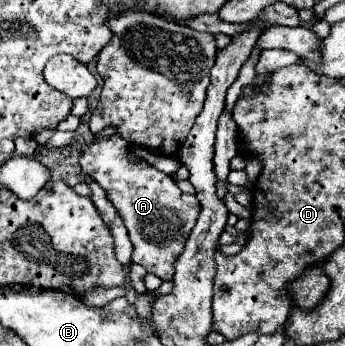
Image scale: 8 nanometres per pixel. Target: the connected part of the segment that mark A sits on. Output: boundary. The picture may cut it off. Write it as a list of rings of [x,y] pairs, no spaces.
[[[119,135],[95,137],[93,143],[81,153],[79,163],[81,169],[107,191],[111,203],[123,217],[133,243],[131,259],[143,265],[147,273],[153,273],[163,281],[171,281],[173,263],[185,247],[185,241],[199,217],[201,205],[195,193],[183,193],[167,173],[143,159],[133,161],[129,153],[131,149]]]

